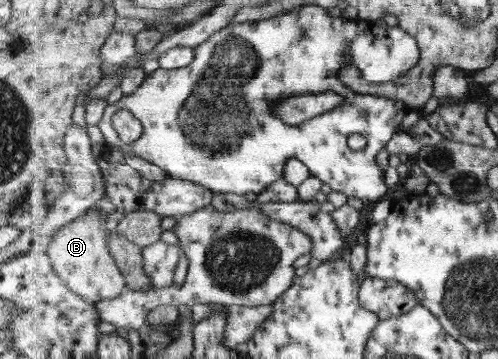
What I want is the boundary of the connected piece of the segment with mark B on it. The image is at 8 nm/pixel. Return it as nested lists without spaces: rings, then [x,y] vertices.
[[[93,206],[85,213],[79,214],[79,217],[73,221],[68,220],[67,224],[64,224],[55,233],[47,250],[55,271],[59,273],[68,288],[90,303],[98,304],[114,299],[128,289],[127,277],[120,270],[115,256],[111,253],[110,245],[108,245],[111,236],[111,222],[115,218]]]

